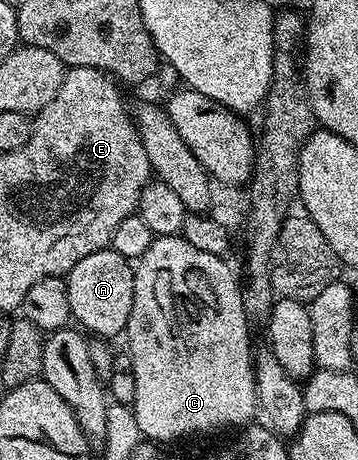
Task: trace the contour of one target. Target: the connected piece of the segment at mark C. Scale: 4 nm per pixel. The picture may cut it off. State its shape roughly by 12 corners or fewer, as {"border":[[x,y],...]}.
{"border":[[188,236],[136,258],[149,443],[258,416],[242,282]]}

